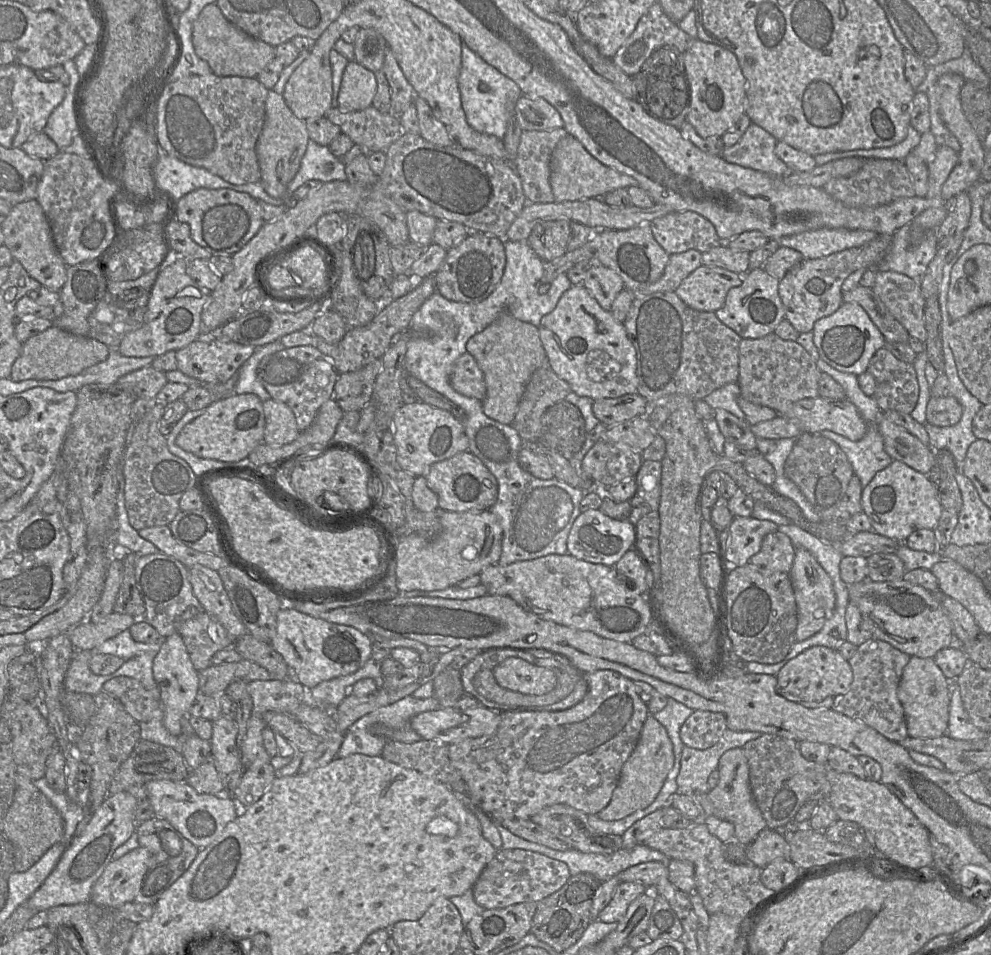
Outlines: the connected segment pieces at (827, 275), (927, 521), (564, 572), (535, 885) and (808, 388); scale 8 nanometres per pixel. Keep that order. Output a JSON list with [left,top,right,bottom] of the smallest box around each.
[[778,236,891,334],[861,460,944,543],[479,554,651,643],[472,849,571,909],[738,333,821,412]]

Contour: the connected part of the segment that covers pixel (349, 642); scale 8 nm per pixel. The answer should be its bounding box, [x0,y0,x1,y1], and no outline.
[270,604,373,690]

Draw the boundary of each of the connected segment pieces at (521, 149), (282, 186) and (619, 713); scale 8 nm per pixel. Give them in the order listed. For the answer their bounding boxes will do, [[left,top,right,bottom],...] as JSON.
[[513,128,568,203],[256,90,309,202],[448,670,649,823]]

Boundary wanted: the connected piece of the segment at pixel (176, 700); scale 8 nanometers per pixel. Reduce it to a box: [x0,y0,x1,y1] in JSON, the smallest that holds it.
[153,633,199,736]

